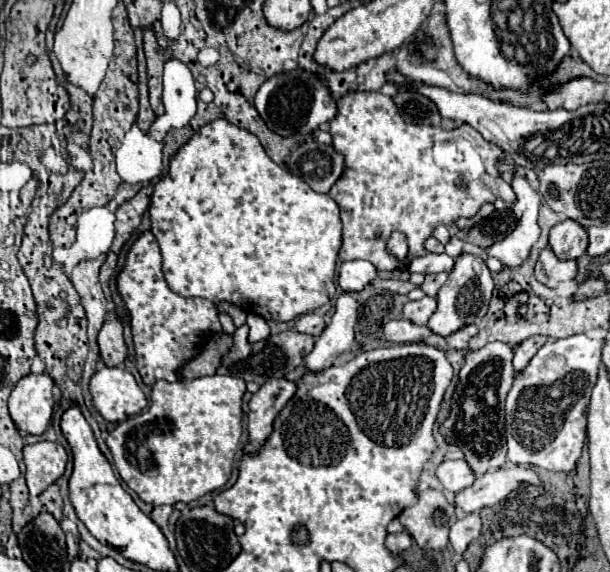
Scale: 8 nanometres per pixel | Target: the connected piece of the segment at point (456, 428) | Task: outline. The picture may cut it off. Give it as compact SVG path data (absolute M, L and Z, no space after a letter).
M492 341L476 351L466 351L464 365L458 373L458 385L450 399L450 415L438 427L440 435L458 445L464 459L476 477L486 471L500 469L506 461L504 445L504 399L512 387L516 375L512 367L514 347L504 341Z

